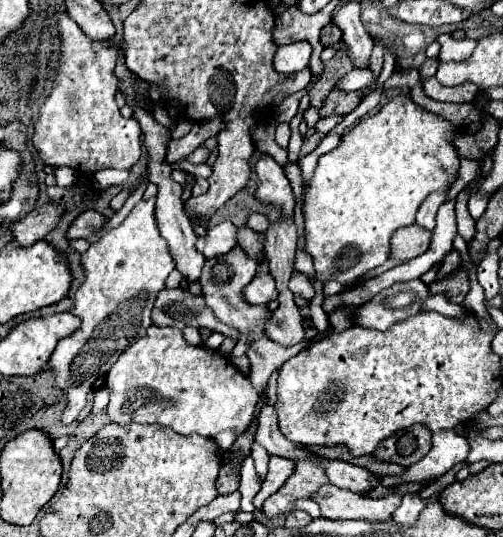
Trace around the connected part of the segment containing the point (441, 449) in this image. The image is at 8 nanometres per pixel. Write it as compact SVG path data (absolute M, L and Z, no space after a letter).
M439 431L433 435L431 451L421 461L417 461L415 465L409 465L403 471L403 475L385 475L379 481L383 487L395 489L403 483L437 479L443 473L447 473L453 465L465 461L467 453L469 453L467 437L461 437L455 431Z

